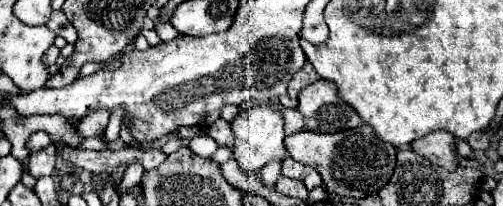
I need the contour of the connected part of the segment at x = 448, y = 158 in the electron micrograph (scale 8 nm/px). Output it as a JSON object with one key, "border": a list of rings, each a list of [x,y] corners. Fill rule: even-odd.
{"border":[[[432,131],[424,137],[414,139],[410,145],[412,145],[414,153],[428,159],[432,165],[440,165],[450,171],[454,171],[458,167],[456,145],[454,145],[454,139],[448,131]]]}

